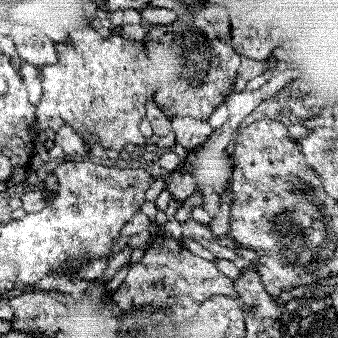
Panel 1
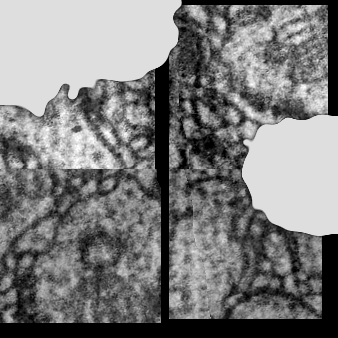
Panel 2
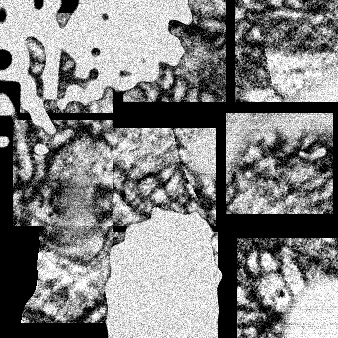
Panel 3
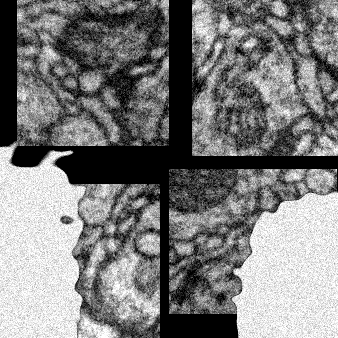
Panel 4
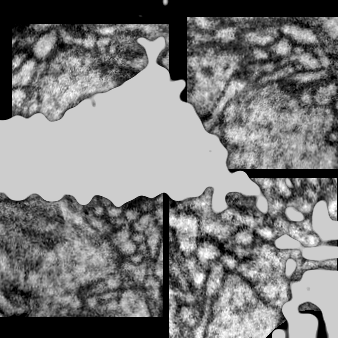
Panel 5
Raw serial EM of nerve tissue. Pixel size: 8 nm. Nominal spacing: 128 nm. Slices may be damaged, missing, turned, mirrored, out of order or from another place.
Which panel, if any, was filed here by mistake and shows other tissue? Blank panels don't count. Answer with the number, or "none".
none

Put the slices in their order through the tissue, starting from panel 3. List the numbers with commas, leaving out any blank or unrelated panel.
3, 1, 2, 4, 5

